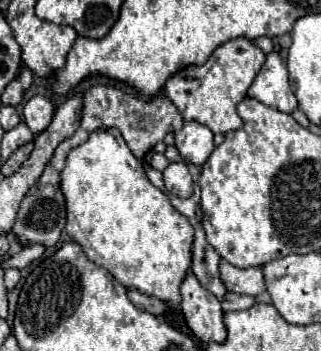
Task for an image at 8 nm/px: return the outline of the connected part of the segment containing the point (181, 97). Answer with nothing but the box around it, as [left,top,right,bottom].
[166,39,266,133]

